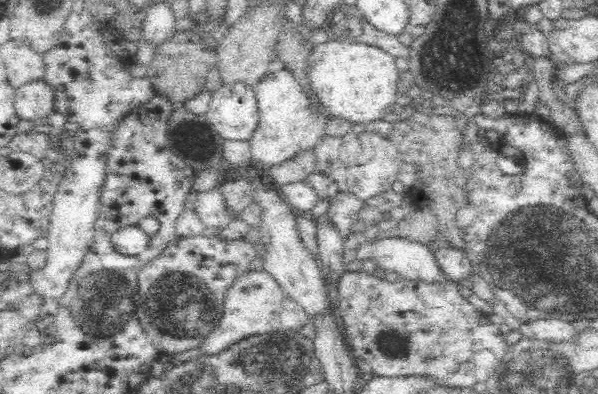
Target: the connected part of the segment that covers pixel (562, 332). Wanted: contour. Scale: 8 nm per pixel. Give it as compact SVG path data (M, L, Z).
M533 319L518 323L517 327L524 339L539 339L543 341L567 341L575 335L576 329L571 323L560 319Z

